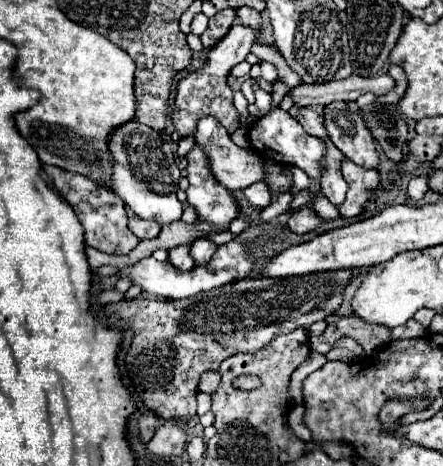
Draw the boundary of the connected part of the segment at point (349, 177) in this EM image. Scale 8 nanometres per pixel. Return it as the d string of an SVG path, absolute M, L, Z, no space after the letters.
M350 159L342 161L342 175L348 183L346 201L338 207L342 219L352 219L364 213L370 203L370 191L390 191L392 183L380 179L378 171L368 171L354 165Z

